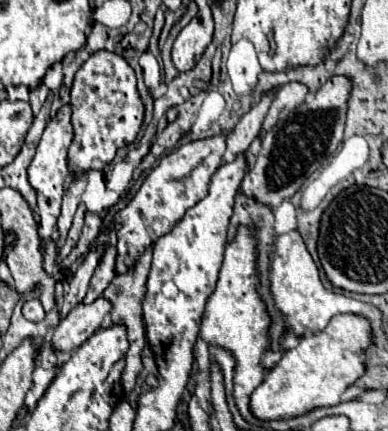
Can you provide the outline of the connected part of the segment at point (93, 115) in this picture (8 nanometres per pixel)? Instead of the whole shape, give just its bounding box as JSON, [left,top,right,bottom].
[69,51,145,175]

